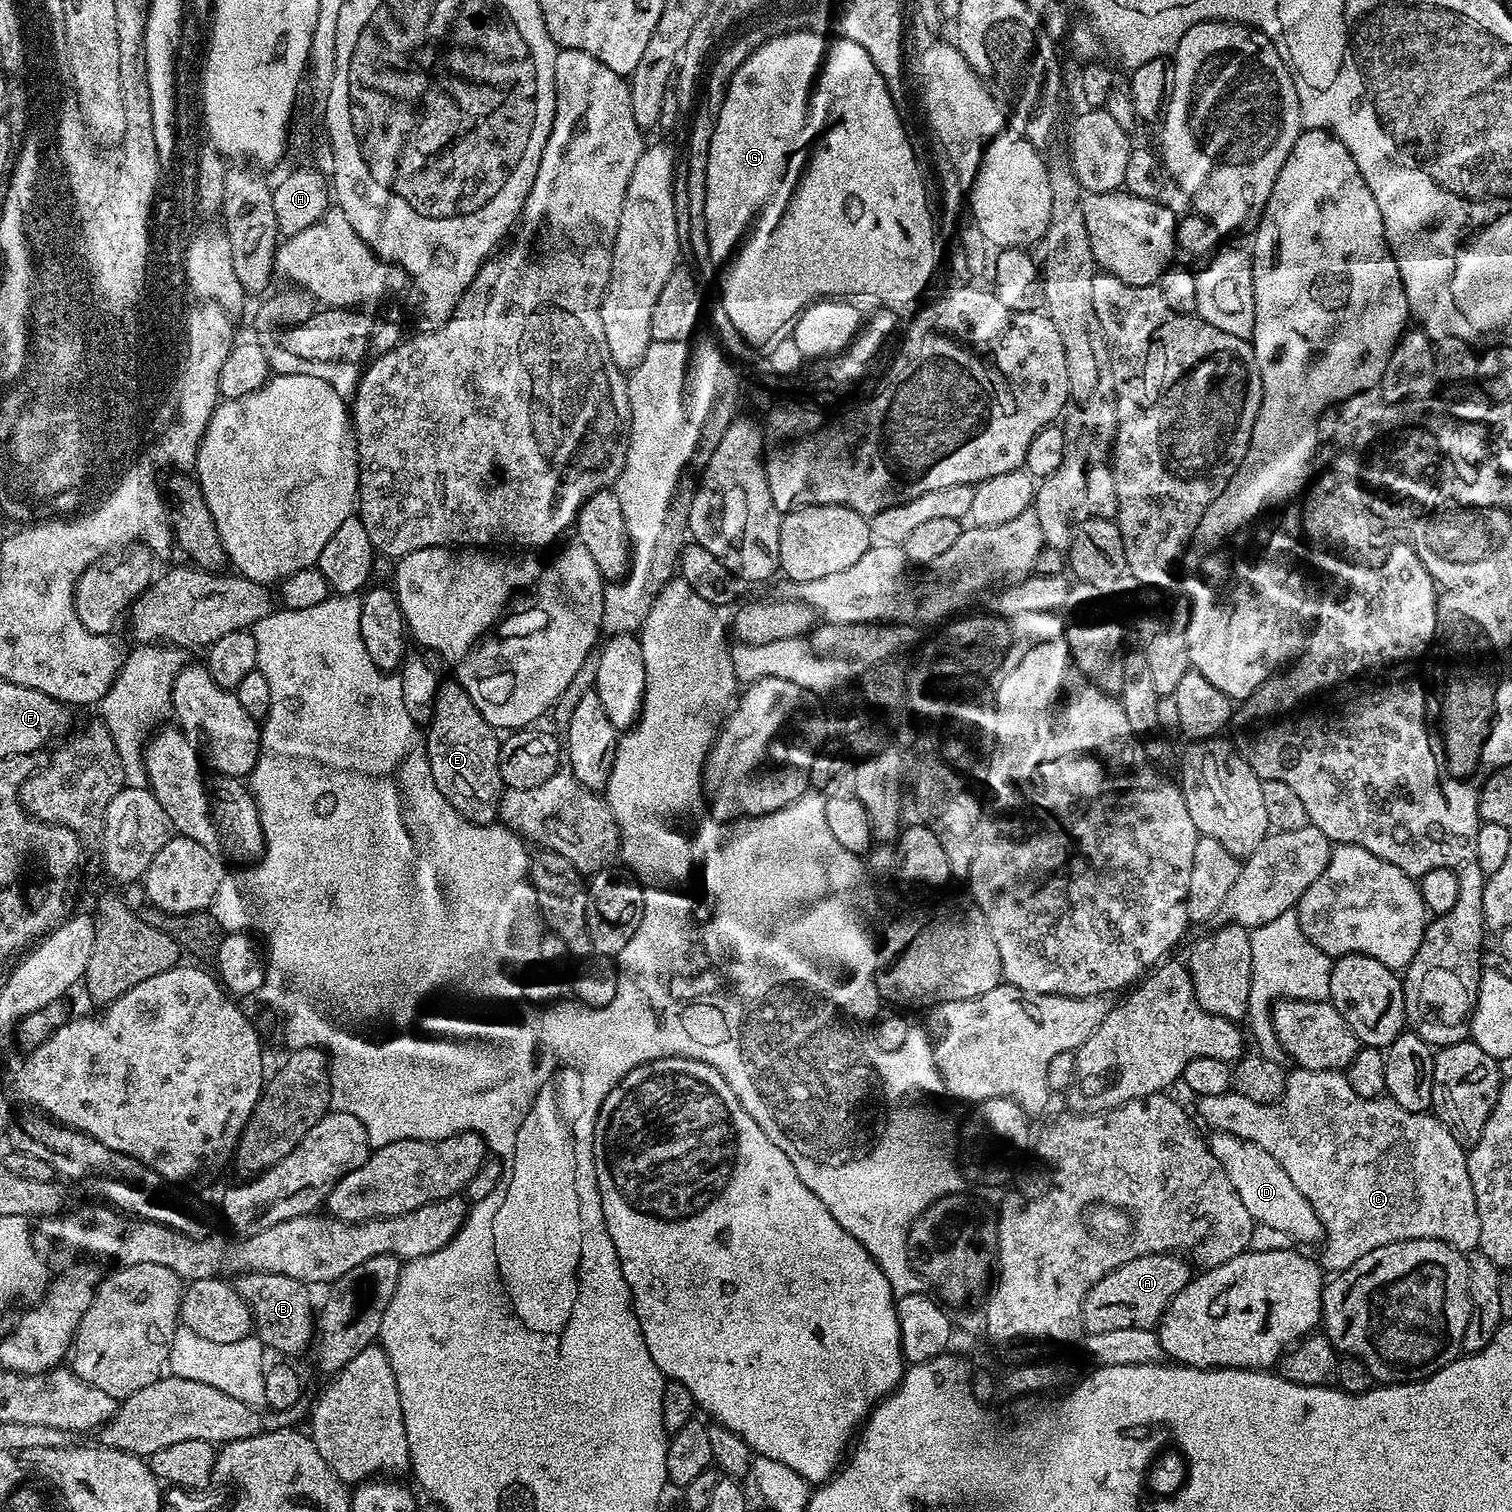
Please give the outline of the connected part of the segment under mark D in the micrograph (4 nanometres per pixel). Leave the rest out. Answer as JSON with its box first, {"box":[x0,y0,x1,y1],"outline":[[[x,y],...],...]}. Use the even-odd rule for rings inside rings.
{"box":[1210,1132,1325,1245],"outline":[[[1216,1132],[1213,1137],[1210,1140],[1212,1152],[1226,1170],[1228,1180],[1242,1198],[1246,1210],[1250,1210],[1256,1224],[1274,1226],[1274,1230],[1282,1230],[1299,1243],[1301,1240],[1304,1244],[1319,1245],[1325,1239],[1324,1221],[1320,1219],[1311,1202],[1304,1197],[1302,1190],[1298,1190],[1298,1186],[1290,1182],[1290,1174],[1282,1170],[1274,1154],[1266,1154],[1262,1146],[1234,1134]]]}

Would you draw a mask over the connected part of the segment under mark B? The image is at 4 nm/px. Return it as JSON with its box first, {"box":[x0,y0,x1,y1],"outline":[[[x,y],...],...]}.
{"box":[235,1272,314,1356],"outline":[[[246,1272],[235,1277],[236,1289],[252,1309],[254,1317],[254,1332],[263,1342],[265,1349],[285,1352],[288,1356],[296,1356],[308,1348],[308,1343],[314,1340],[314,1308],[312,1312],[312,1296],[309,1285],[300,1280],[290,1278],[286,1274],[270,1272]]]}

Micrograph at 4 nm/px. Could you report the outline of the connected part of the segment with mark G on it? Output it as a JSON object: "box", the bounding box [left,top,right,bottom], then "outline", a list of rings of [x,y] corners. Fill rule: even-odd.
{"box":[706,30,936,350],"outline":[[[816,30],[786,31],[765,41],[760,48],[756,48],[746,58],[746,62],[742,62],[742,66],[738,66],[738,70],[730,78],[722,102],[722,110],[718,110],[718,118],[714,126],[714,138],[710,138],[712,153],[708,156],[706,162],[706,234],[708,235],[712,262],[718,269],[718,276],[720,272],[718,303],[726,310],[726,318],[730,318],[730,322],[734,322],[734,330],[738,330],[738,334],[742,334],[744,341],[756,350],[760,350],[760,348],[767,349],[785,331],[783,328],[786,327],[787,329],[795,324],[800,313],[813,301],[820,301],[825,298],[880,296],[880,300],[884,304],[908,304],[911,300],[916,300],[923,294],[924,287],[931,282],[932,275],[936,272],[936,228],[932,225],[932,208],[928,205],[928,188],[924,185],[924,176],[920,173],[920,164],[916,161],[916,152],[912,149],[912,140],[908,137],[907,130],[904,129],[904,120],[900,117],[901,109],[894,102],[894,98],[890,94],[878,66],[874,66],[870,54],[866,54],[866,50],[862,50],[862,46],[858,46],[857,42],[853,40],[835,39],[828,41],[826,37],[819,36]],[[868,184],[880,184],[880,188],[884,188],[884,184],[892,184],[892,196],[884,196],[884,192],[880,192],[880,196],[872,196],[872,192],[860,192],[860,188],[868,188]]]}

